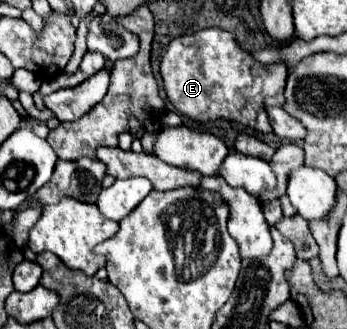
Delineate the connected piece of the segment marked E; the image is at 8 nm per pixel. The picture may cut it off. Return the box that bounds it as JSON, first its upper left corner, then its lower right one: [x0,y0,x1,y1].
[160,28,288,132]

